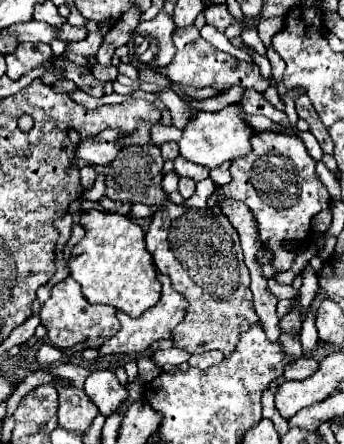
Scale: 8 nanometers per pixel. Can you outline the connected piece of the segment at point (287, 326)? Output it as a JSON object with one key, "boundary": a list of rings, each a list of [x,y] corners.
{"boundary":[[[298,300],[294,302],[294,310],[290,314],[286,314],[282,320],[280,320],[280,326],[282,326],[282,332],[294,332],[298,334],[300,332],[300,312],[298,312]]]}

